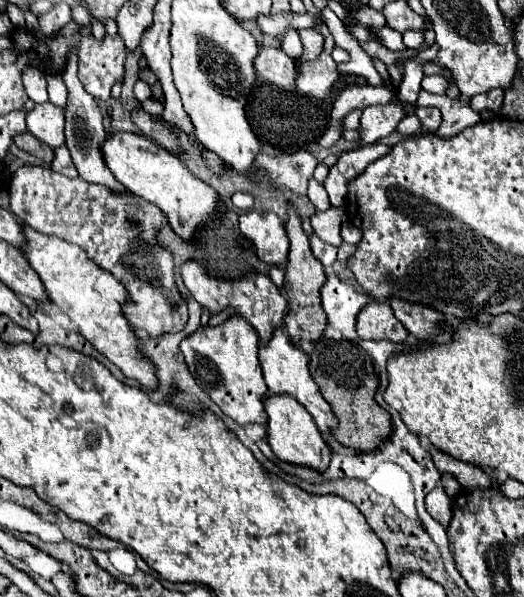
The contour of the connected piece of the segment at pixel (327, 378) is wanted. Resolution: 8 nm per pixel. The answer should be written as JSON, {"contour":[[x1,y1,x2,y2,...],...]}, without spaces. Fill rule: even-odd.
{"contour":[[324,332,322,338,314,342,308,368,310,376,320,388,320,394,326,398,334,410,334,416,338,418,338,426,330,432,330,436,342,446,350,446,358,452,376,450,390,436,392,424,390,414,374,400,378,378,372,360,358,346,358,338,330,338,330,334]]}

